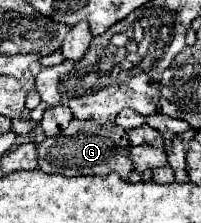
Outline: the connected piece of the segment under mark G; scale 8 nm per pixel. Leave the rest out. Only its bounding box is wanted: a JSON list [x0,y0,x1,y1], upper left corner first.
[38,120,132,178]

